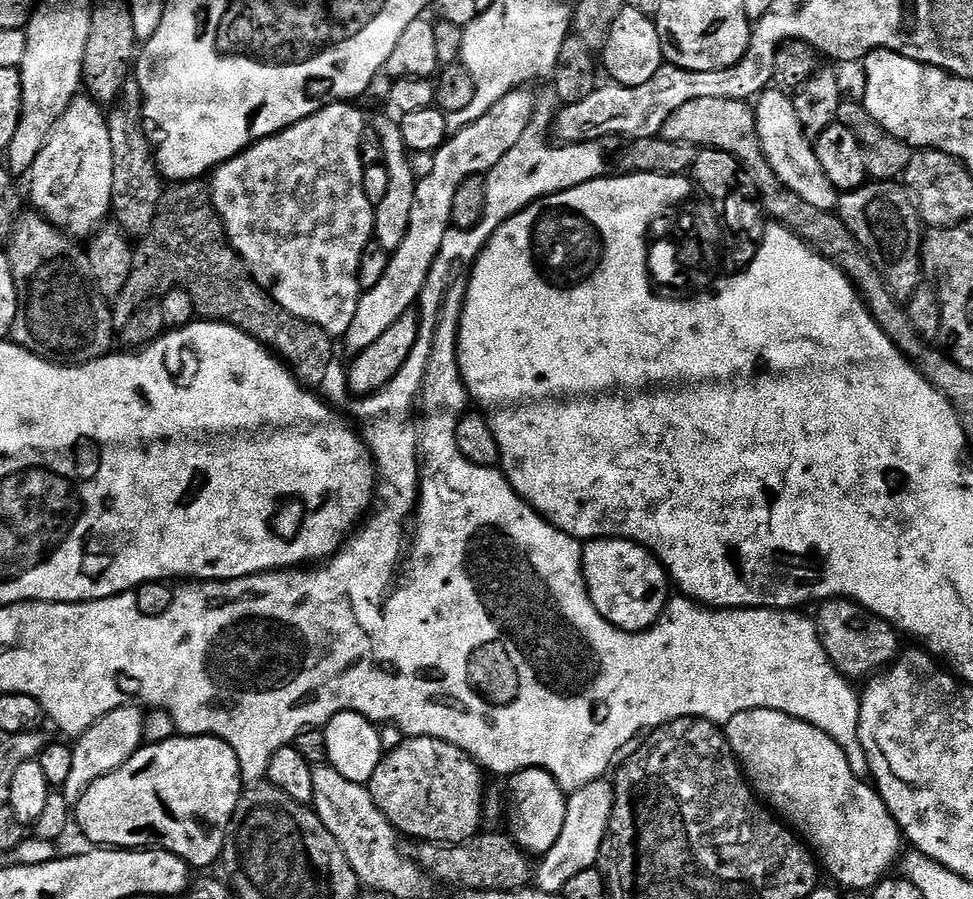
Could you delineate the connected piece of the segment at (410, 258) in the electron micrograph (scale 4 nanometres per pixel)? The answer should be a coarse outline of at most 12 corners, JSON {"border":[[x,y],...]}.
{"border":[[518,87],[431,157],[410,230],[342,344],[366,350],[424,296],[466,178],[518,146],[534,103]]}

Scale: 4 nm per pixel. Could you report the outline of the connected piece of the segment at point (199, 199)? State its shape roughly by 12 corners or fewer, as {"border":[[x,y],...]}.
{"border":[[207,183],[165,187],[112,327],[181,288],[309,390],[333,337],[278,306],[232,249]]}

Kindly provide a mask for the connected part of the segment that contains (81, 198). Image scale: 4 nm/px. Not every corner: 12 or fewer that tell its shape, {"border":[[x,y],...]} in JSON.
{"border":[[87,94],[30,170],[31,207],[73,238],[109,219],[114,154]]}

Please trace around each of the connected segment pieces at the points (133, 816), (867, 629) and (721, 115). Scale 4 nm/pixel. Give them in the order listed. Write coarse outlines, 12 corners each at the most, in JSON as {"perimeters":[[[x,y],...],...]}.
{"perimeters":[[[217,736],[145,743],[74,805],[92,846],[221,859],[242,795]],[[861,604],[814,612],[830,662],[849,681],[901,655],[896,629]],[[694,98],[659,136],[729,152],[765,171],[756,109],[747,100]]]}

